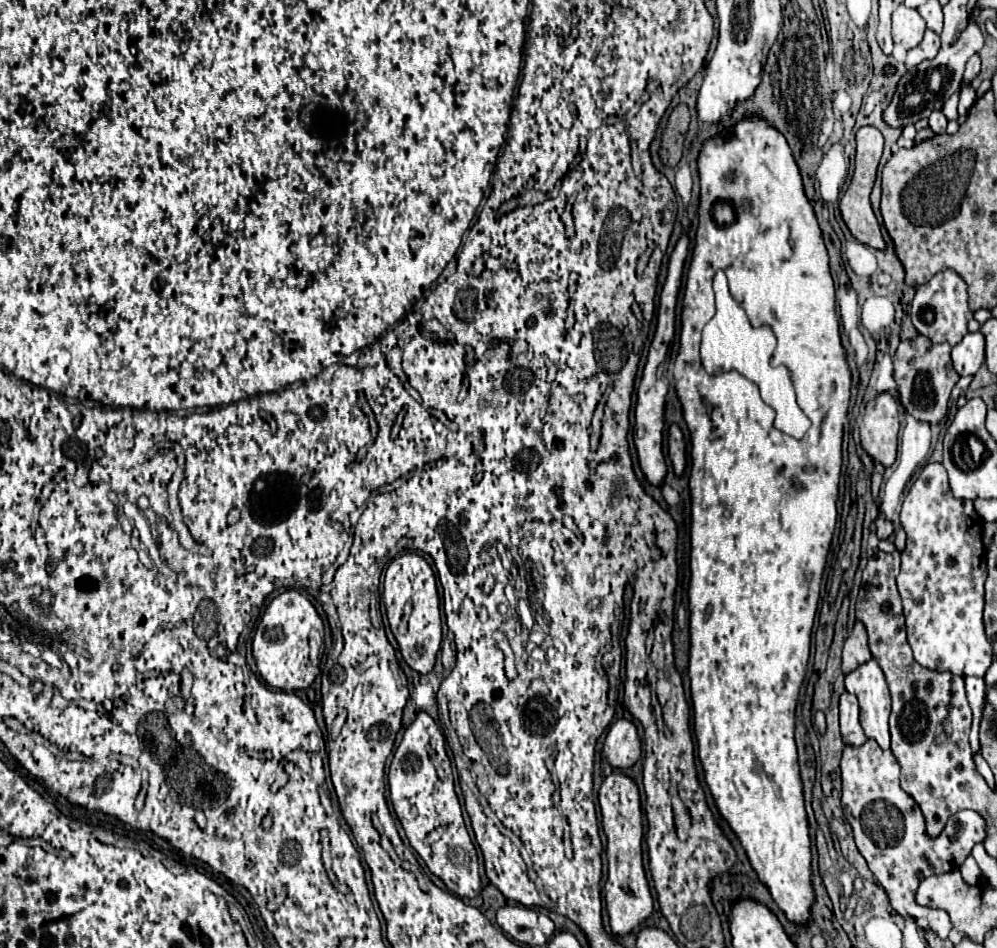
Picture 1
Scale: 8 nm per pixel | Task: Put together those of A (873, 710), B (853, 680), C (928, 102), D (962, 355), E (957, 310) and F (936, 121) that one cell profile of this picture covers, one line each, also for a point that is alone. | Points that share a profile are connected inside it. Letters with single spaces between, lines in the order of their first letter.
A B
C
D
E
F

